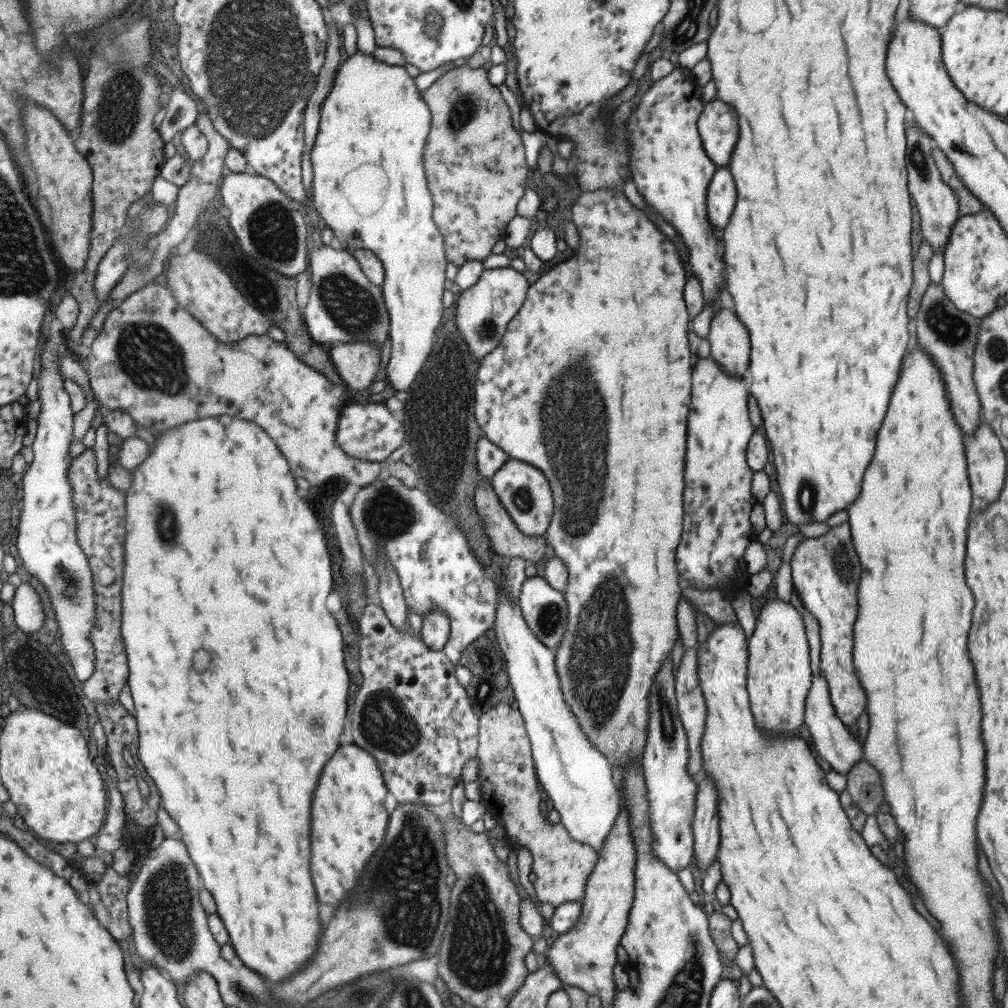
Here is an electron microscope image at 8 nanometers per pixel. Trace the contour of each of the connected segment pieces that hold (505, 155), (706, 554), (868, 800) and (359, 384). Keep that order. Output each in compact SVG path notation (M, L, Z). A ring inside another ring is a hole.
M466 64L455 66L440 76L430 87L427 87L422 96L430 105L432 120L435 122L435 128L431 130L431 144L427 144L427 176L431 176L431 192L435 192L435 210L434 219L438 222L439 229L442 230L446 243L446 259L454 263L457 267L469 262L470 260L485 260L487 256L493 254L491 248L504 240L508 234L510 223L517 216L517 205L523 198L525 189L528 187L527 178L529 178L529 164L525 158L525 146L523 146L522 133L518 133L513 126L513 112L503 100L503 94L497 86L490 81L488 65L471 68Z
M709 356L705 358L694 358L692 363L692 373L690 376L690 407L686 416L686 451L684 454L684 489L682 492L682 531L680 534L680 541L676 548L676 569L678 575L687 580L690 586L700 587L700 589L715 588L726 594L727 597L735 594L739 590L745 591L745 580L748 574L745 572L743 555L746 546L755 539L755 535L751 532L751 524L749 523L749 514L751 508L755 503L754 496L750 491L750 482L752 479L752 471L746 463L746 448L749 438L754 434L754 427L751 426L748 417L748 391L746 385L747 377L734 377L728 375L725 371L720 369L720 366Z
M863 759L853 764L850 770L845 790L851 800L866 815L877 814L877 807L884 801L879 773Z
M355 341L328 348L337 372L347 384L348 395L369 388L381 370L381 349L371 341Z

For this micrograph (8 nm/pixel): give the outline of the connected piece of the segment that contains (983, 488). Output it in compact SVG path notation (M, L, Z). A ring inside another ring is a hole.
M981 422L976 426L975 436L967 438L963 435L962 443L964 455L966 456L966 471L971 491L971 510L983 510L985 506L992 503L1006 478L1006 453L999 442L999 439L992 432L987 423Z

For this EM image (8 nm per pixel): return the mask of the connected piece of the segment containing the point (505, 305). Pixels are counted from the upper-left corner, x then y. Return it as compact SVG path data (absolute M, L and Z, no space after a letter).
M511 266L496 267L485 269L479 282L461 293L456 307L456 327L475 358L483 360L501 344L509 324L526 304L531 285L521 271Z

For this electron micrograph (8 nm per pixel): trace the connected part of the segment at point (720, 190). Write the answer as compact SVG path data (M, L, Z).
M725 167L717 168L709 188L707 188L706 218L709 218L711 227L717 231L722 231L729 222L737 192L735 191L735 181Z

